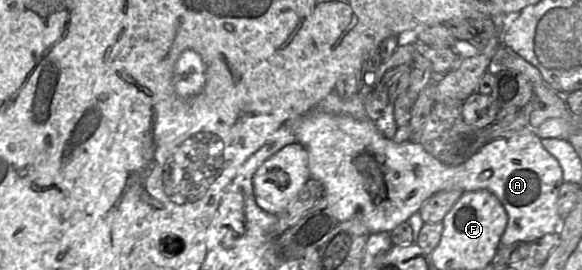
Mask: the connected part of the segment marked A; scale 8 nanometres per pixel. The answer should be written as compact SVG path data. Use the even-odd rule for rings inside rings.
M310 110L287 120L283 125L291 129L296 142L308 152L311 178L322 183L324 197L338 222L358 218L370 233L390 233L419 212L423 203L437 192L487 190L499 199L508 215L501 246L517 241L532 243L549 233L560 234L564 219L558 213L557 199L559 188L564 183L563 171L557 159L543 147L541 138L531 128L525 128L509 138L498 138L487 143L465 163L449 166L427 153L418 142L410 140L396 143L384 137L369 118L355 119L347 115Z

